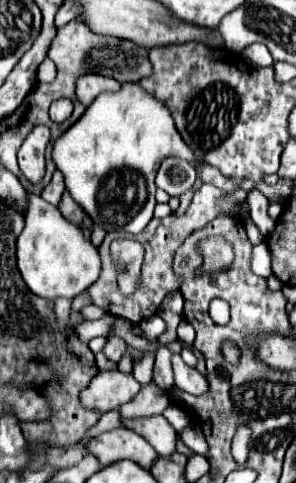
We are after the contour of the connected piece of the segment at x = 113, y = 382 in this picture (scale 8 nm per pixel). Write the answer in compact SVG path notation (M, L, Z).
M120 369L98 371L92 383L82 391L82 405L88 409L98 409L102 413L120 409L126 401L132 401L140 391L140 383L132 373L122 373Z

